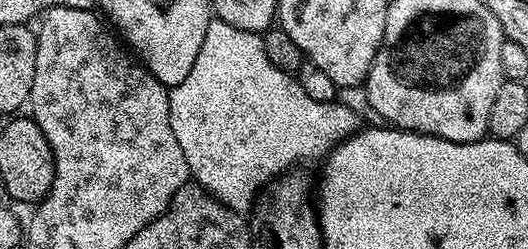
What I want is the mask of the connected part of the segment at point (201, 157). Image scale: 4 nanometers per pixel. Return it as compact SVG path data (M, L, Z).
M217 18L211 19L204 46L196 54L196 62L188 78L169 89L172 134L184 150L191 177L207 192L239 214L251 211L256 197L275 178L291 171L301 160L325 157L335 144L359 131L358 116L346 104L334 100L316 102L300 86L297 75L276 70L268 58L262 36L257 32L237 29Z

